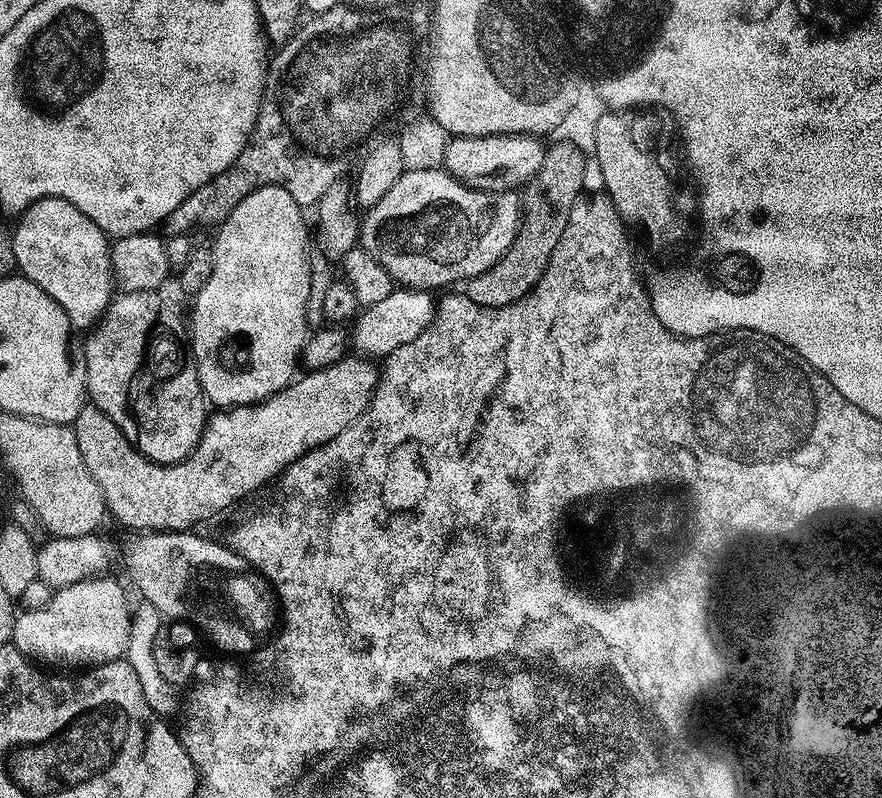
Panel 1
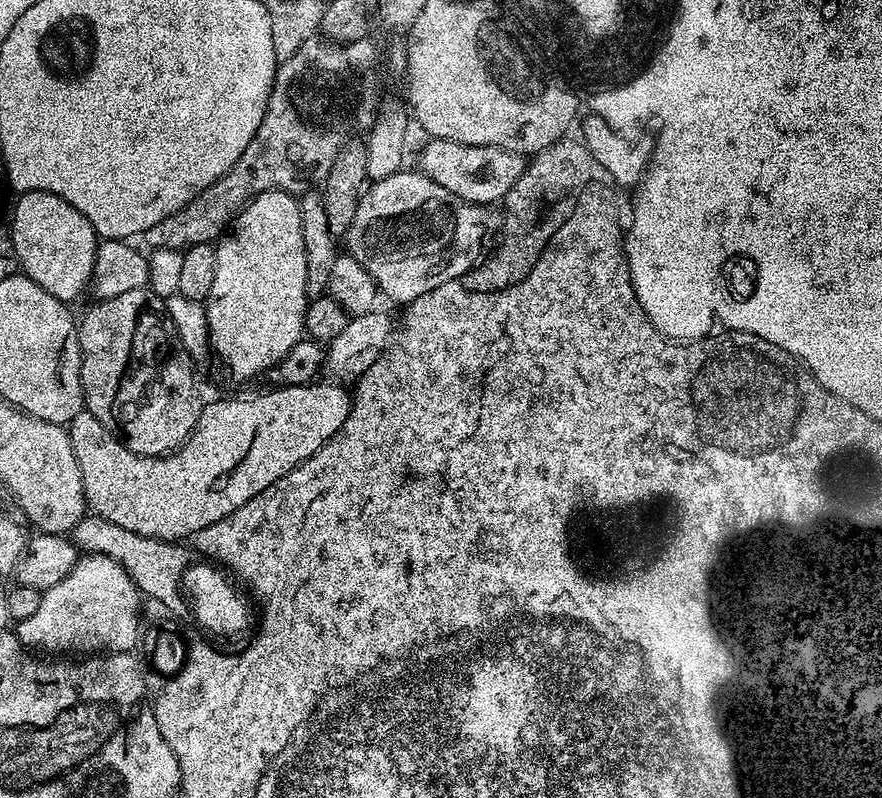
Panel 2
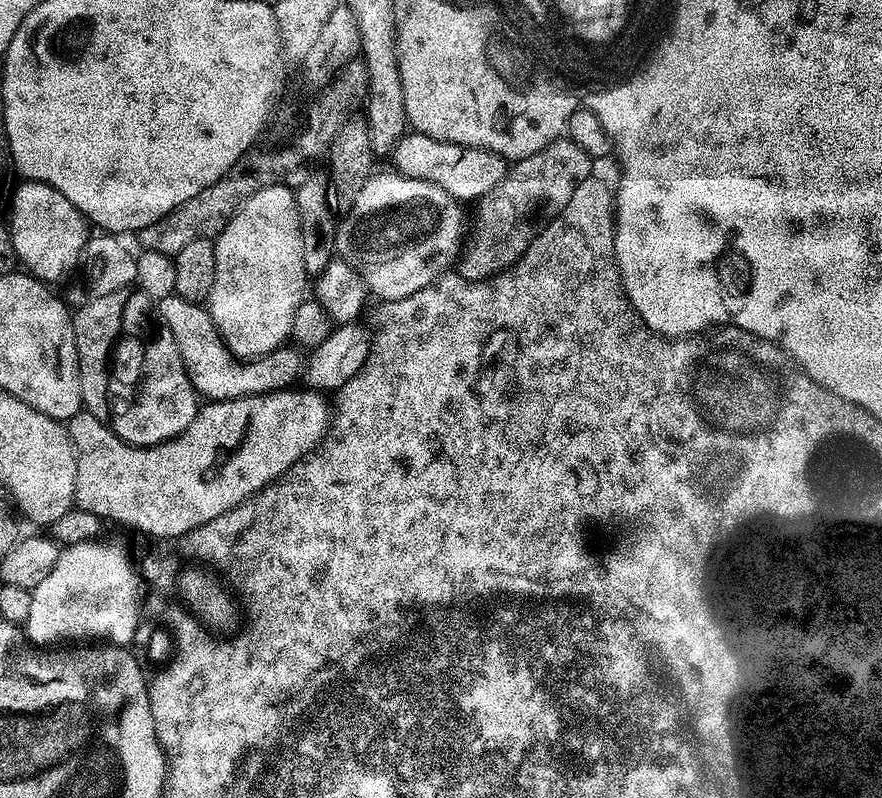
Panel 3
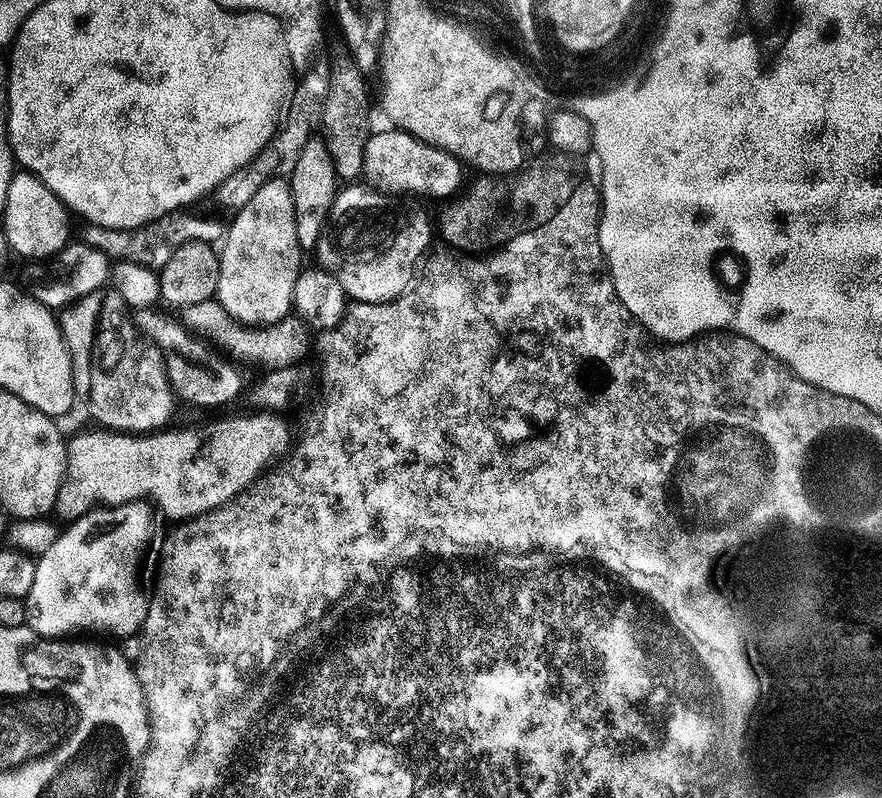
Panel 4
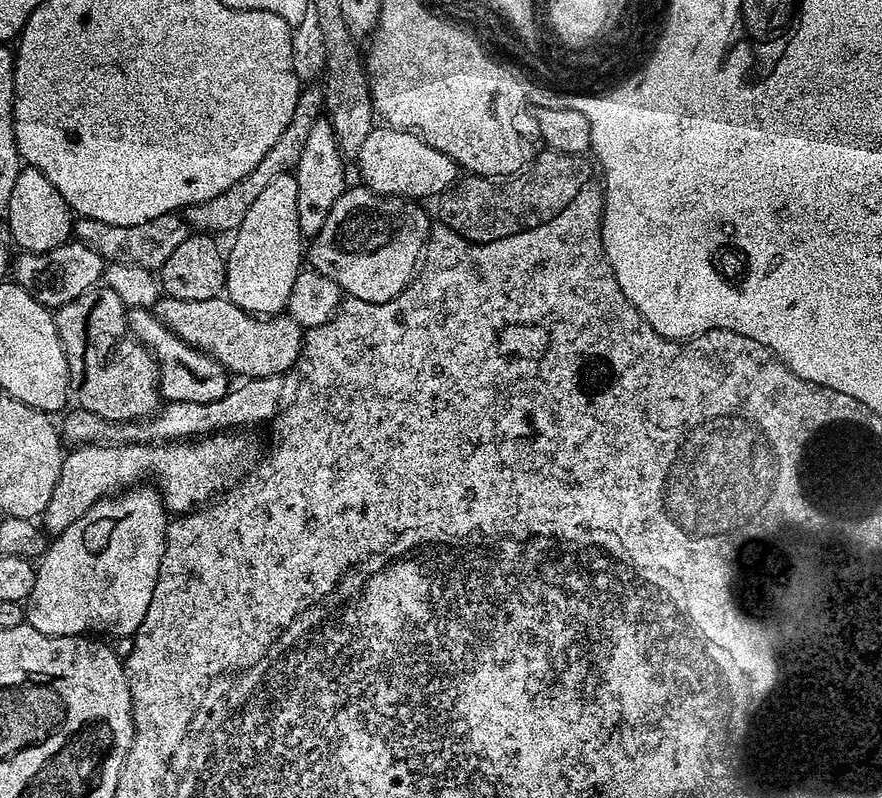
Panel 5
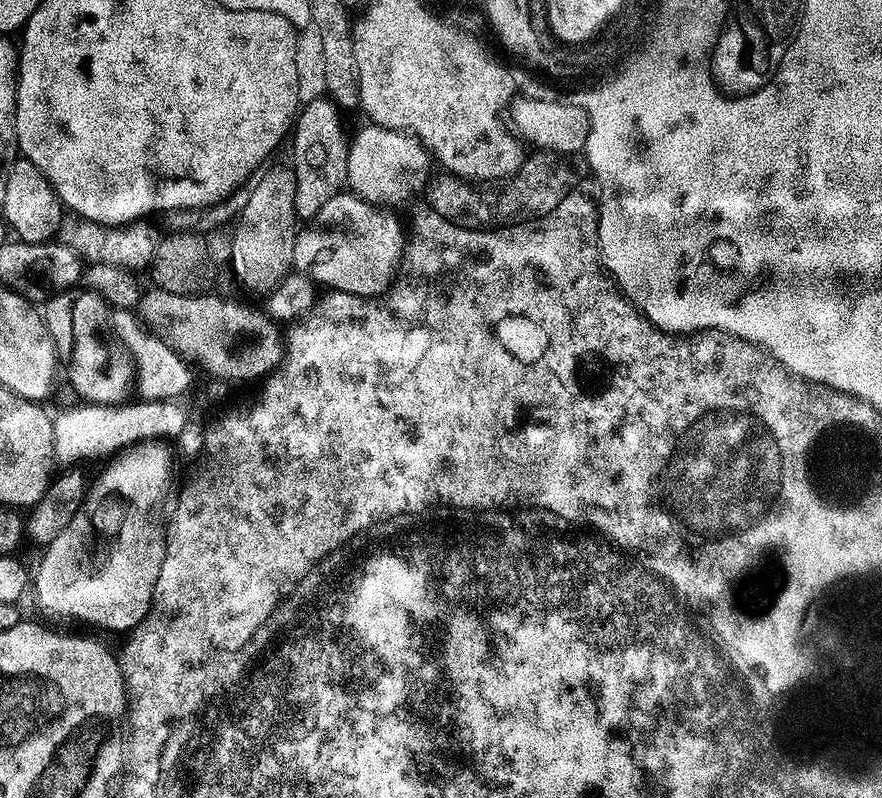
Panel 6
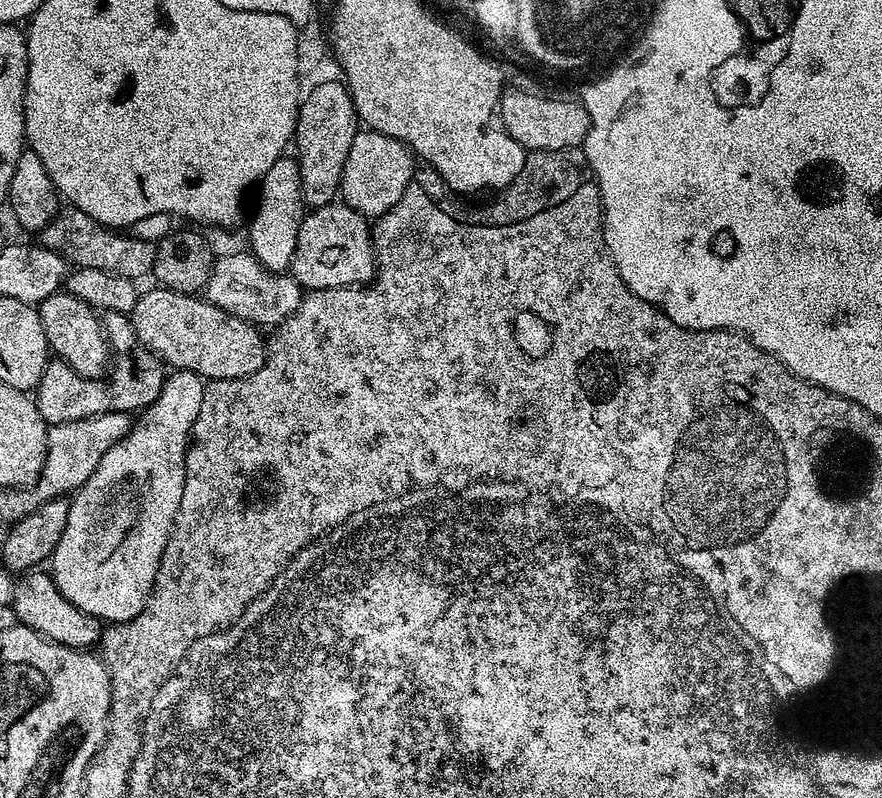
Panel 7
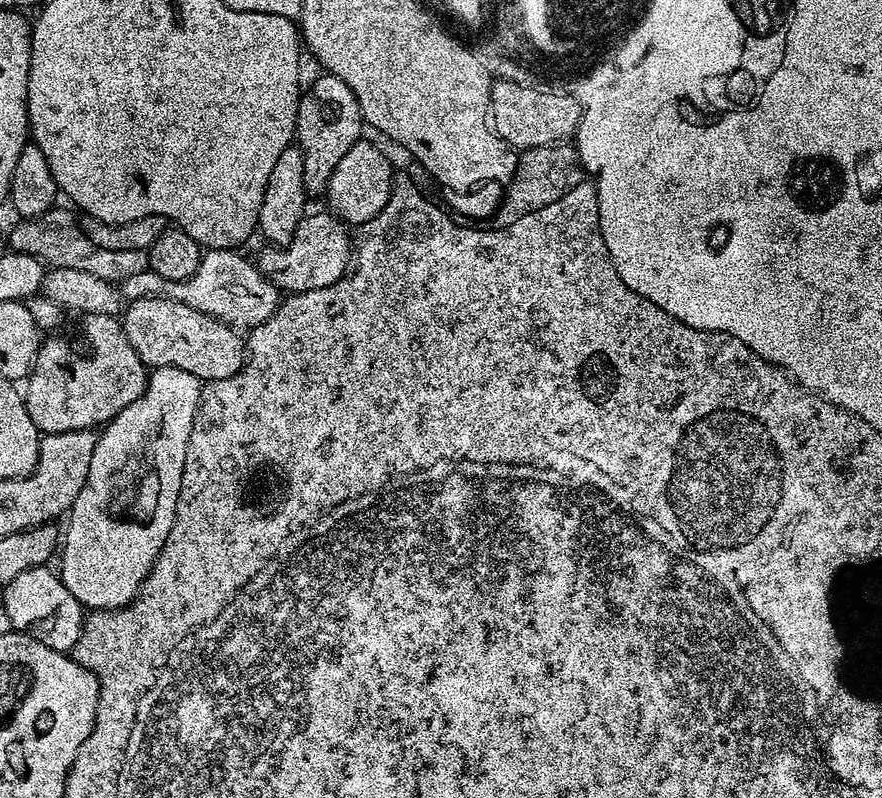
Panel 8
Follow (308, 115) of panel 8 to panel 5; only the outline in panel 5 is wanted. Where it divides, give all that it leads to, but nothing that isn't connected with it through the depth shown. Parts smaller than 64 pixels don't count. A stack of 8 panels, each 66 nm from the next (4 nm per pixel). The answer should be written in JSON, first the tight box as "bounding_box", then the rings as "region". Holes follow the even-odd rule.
{"bounding_box":[294,118,346,238],"region":[[[317,118],[309,133],[302,137],[300,157],[294,169],[298,182],[298,226],[305,237],[311,238],[322,230],[322,222],[326,214],[334,206],[334,202],[346,191],[344,184],[345,157],[340,155],[340,147],[331,122],[326,118]]]}

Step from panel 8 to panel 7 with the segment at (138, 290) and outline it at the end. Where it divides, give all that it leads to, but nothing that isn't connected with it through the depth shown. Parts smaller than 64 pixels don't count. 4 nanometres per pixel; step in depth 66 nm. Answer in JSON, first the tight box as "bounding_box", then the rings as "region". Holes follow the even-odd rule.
{"bounding_box":[202,250,302,326],"region":[[[248,250],[232,252],[229,256],[217,255],[213,259],[212,273],[202,292],[210,303],[226,310],[226,314],[257,326],[283,324],[285,318],[292,316],[302,299],[302,289],[293,276],[277,274],[261,267]]]}

